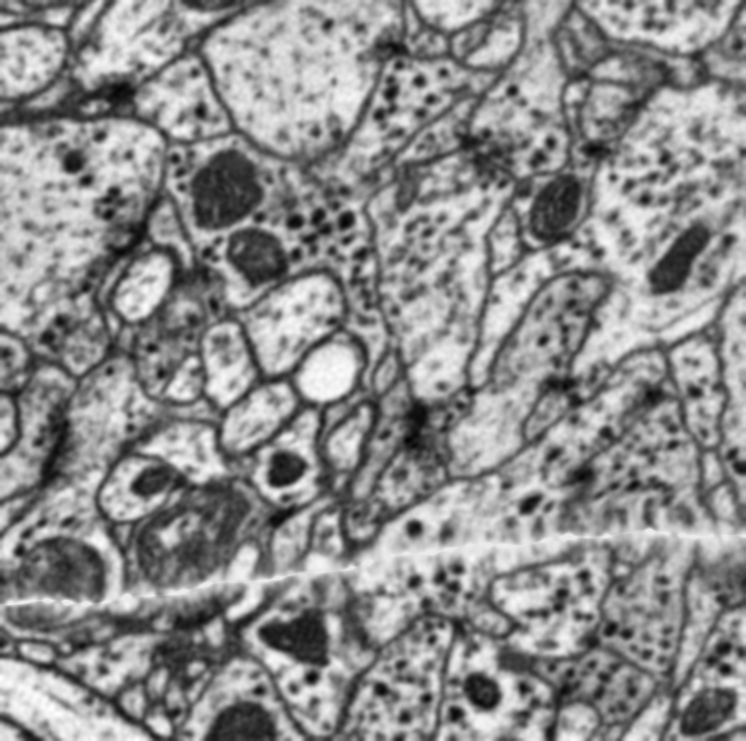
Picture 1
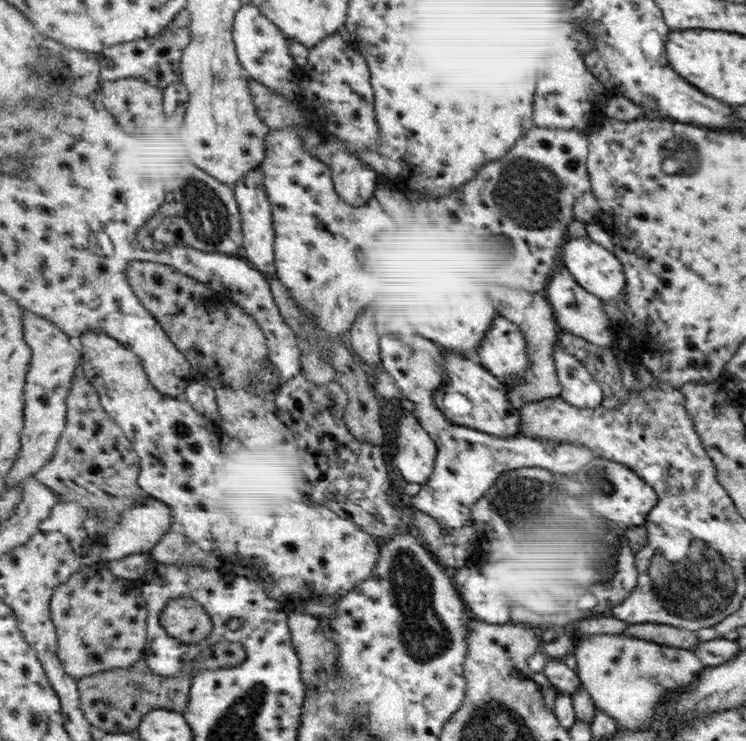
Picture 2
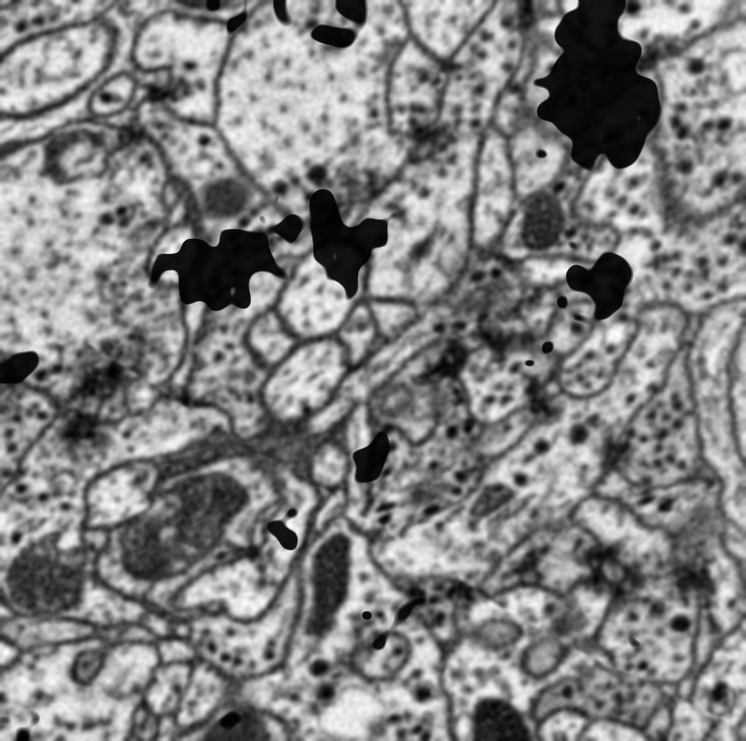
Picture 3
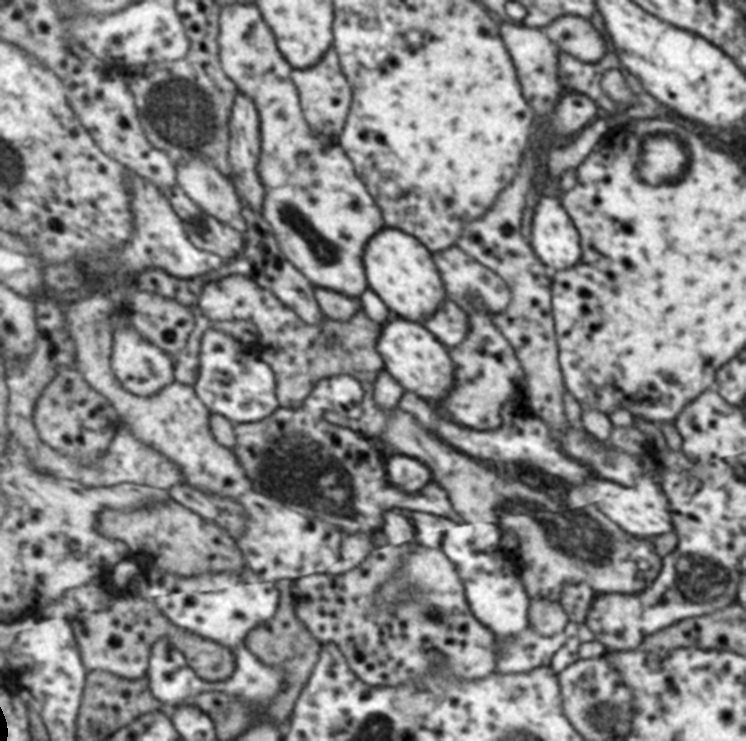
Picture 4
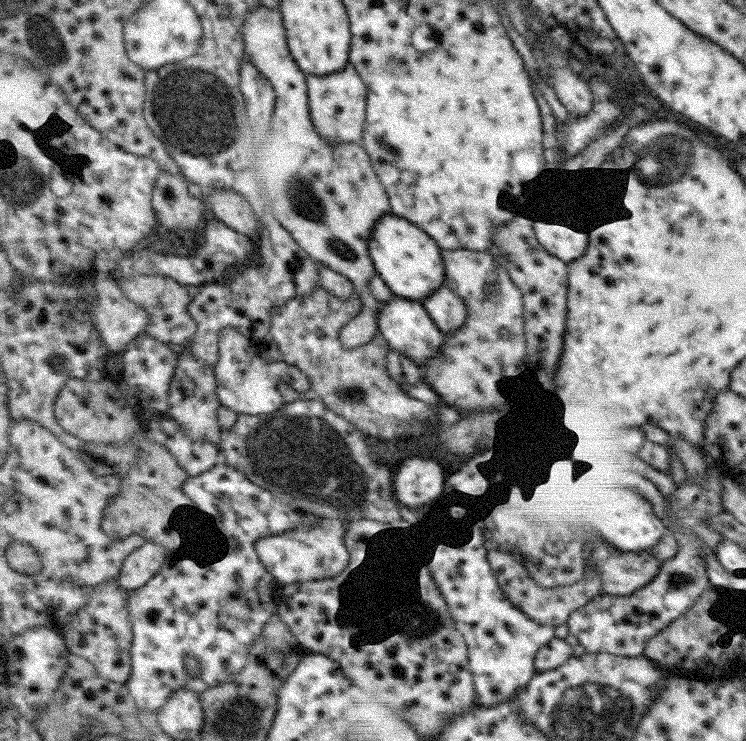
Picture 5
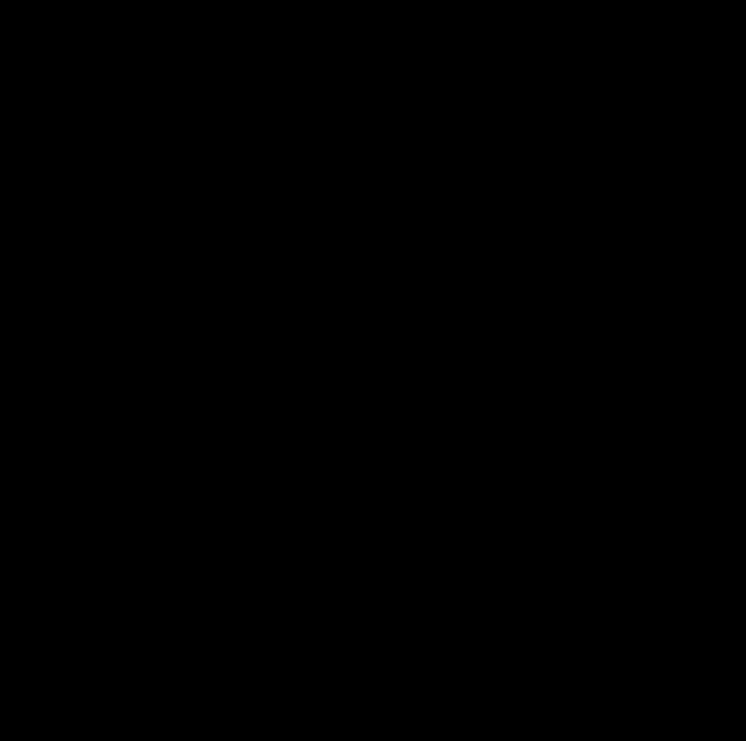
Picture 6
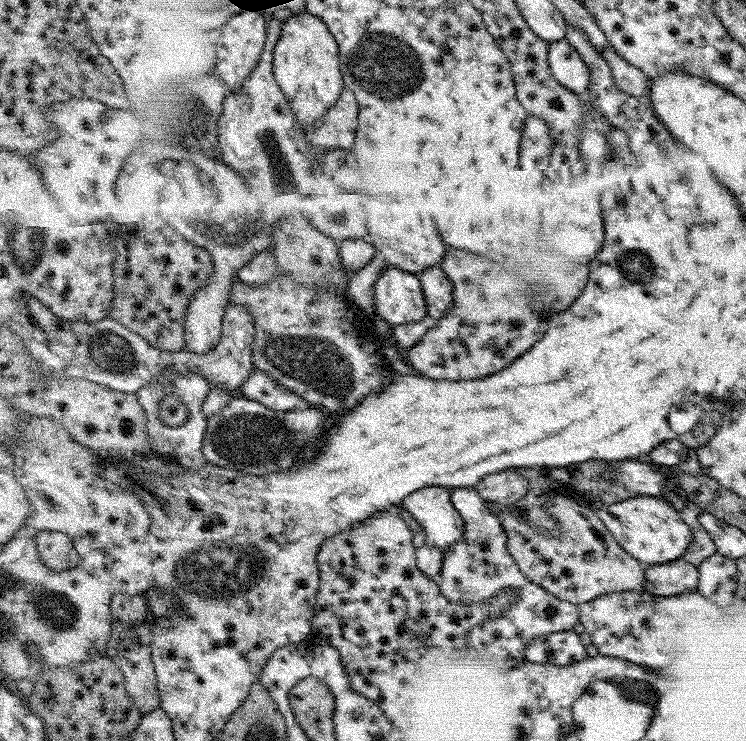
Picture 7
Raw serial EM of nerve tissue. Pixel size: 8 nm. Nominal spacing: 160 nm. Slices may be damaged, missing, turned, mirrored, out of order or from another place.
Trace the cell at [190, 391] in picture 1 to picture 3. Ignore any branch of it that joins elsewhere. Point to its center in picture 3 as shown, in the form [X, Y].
[140, 393]

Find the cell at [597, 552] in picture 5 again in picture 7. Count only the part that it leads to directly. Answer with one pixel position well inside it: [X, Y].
[674, 579]

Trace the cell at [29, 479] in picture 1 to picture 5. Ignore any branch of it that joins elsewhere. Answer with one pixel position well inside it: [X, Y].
[737, 429]

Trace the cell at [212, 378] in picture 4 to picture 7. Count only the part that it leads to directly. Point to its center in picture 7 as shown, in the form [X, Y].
[265, 389]

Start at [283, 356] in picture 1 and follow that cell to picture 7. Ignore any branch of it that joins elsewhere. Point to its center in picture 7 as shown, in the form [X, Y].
[401, 227]

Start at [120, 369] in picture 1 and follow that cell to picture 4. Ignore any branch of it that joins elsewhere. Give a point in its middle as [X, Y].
[714, 513]

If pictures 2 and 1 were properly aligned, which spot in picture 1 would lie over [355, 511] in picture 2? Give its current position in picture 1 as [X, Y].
[399, 511]

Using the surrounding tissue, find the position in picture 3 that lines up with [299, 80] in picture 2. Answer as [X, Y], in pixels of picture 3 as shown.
[454, 84]

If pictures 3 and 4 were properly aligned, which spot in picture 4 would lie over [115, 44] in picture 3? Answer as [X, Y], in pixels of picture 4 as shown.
[624, 43]

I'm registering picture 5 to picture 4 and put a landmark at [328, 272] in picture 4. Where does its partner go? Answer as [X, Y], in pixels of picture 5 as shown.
[342, 269]

